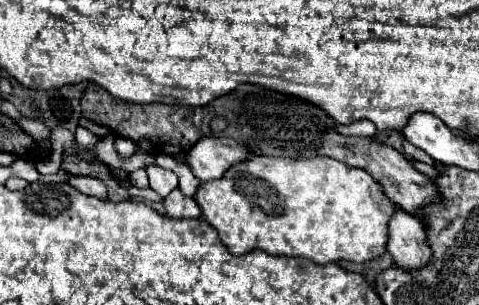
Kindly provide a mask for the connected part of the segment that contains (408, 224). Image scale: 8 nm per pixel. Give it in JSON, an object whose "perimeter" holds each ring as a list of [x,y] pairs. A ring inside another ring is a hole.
{"perimeter":[[[394,207],[394,217],[388,221],[388,251],[394,263],[404,269],[418,269],[430,261],[430,247],[426,245],[422,223],[400,207]]]}

